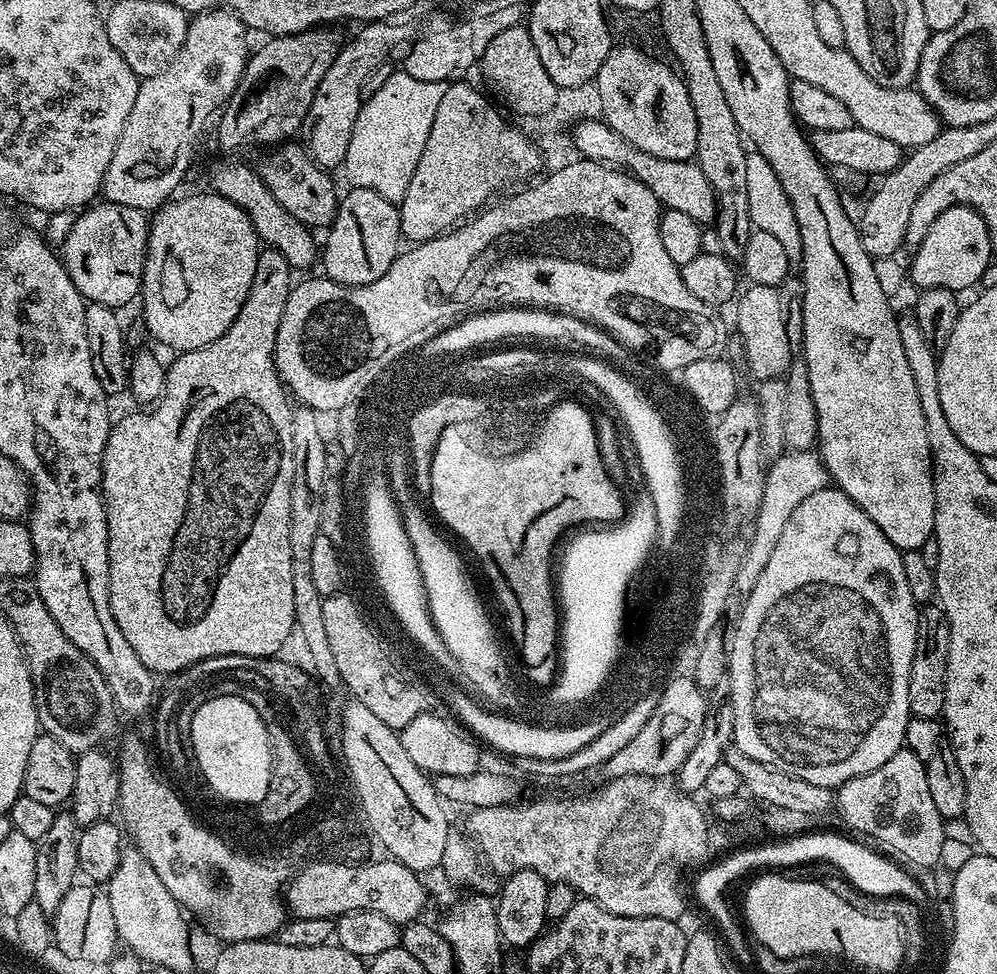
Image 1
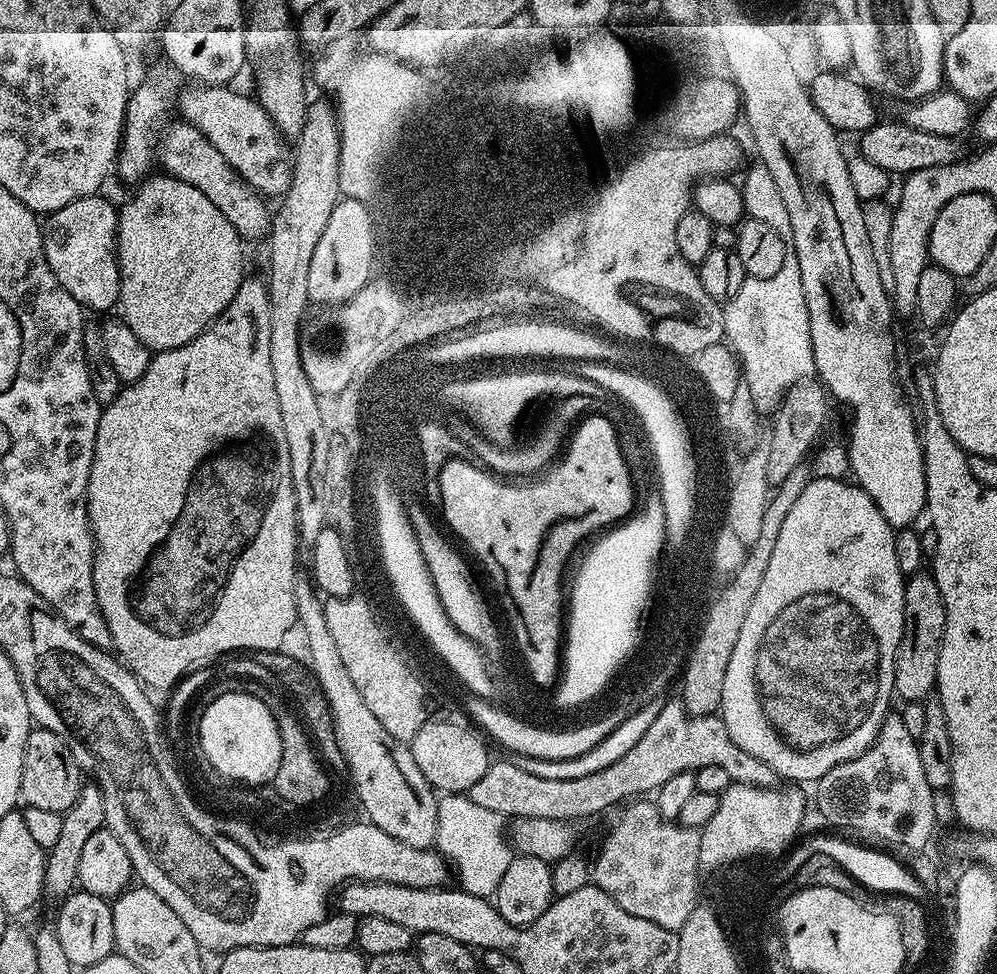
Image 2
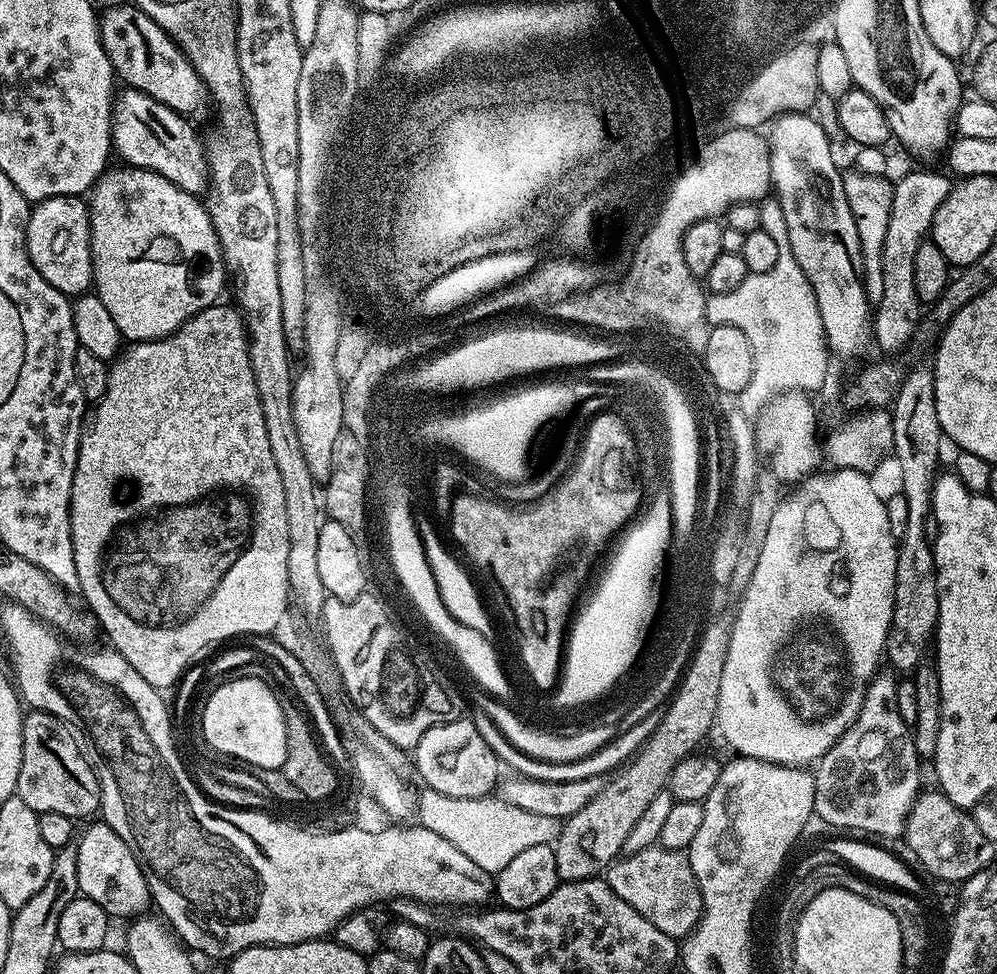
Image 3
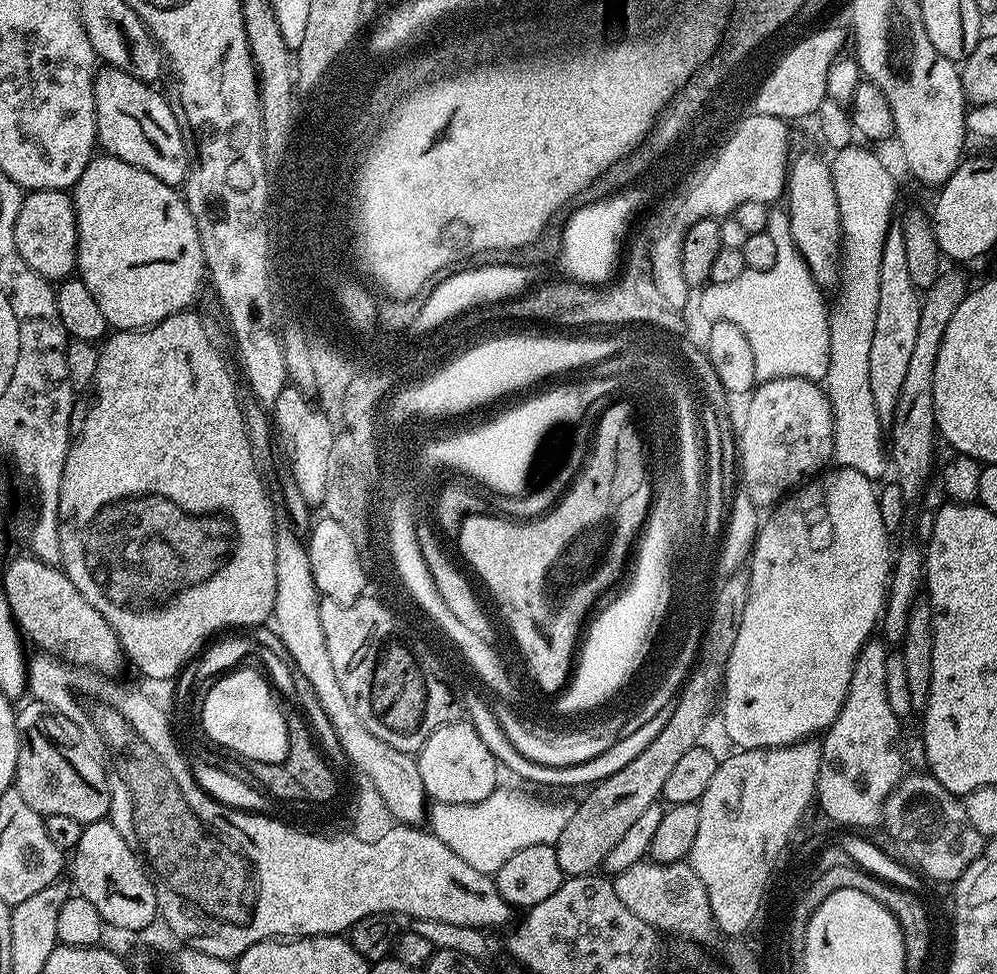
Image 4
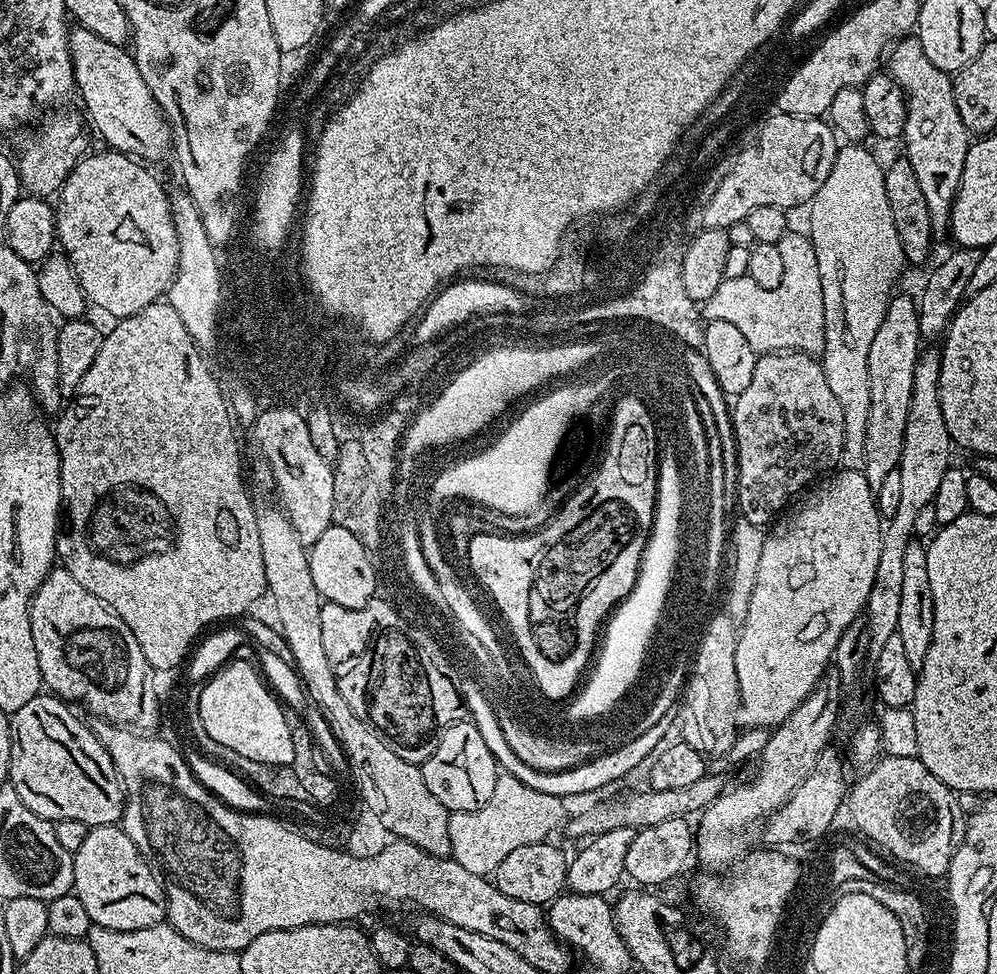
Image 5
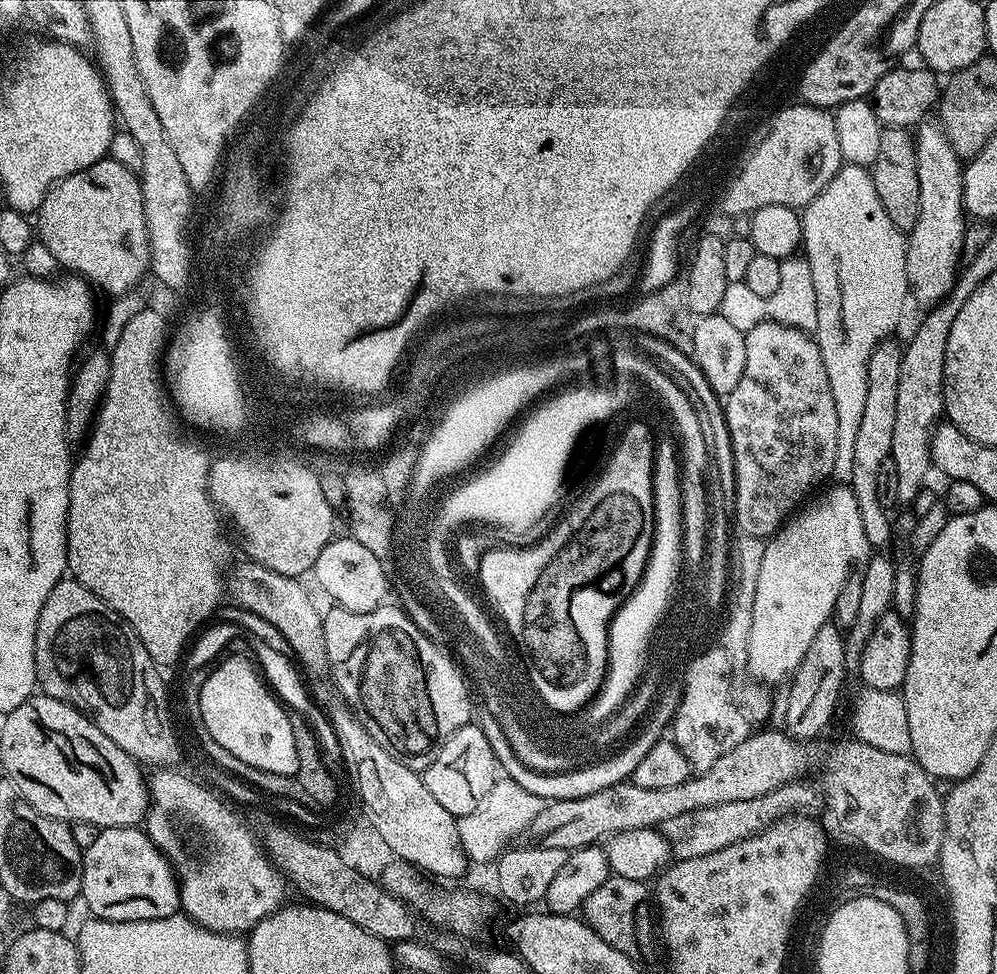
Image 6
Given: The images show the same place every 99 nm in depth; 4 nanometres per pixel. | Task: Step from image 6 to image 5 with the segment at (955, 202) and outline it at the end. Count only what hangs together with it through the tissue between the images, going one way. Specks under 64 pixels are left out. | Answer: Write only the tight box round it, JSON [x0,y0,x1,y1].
[886,38,970,233]

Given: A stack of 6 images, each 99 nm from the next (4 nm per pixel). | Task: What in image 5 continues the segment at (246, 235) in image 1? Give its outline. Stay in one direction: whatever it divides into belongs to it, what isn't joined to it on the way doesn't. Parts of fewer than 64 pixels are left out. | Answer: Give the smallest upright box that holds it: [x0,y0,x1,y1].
[54,151,180,318]

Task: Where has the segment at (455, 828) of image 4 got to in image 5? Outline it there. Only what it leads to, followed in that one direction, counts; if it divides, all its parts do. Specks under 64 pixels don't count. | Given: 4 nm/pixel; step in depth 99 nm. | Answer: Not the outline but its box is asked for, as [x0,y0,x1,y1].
[448,774,565,877]

